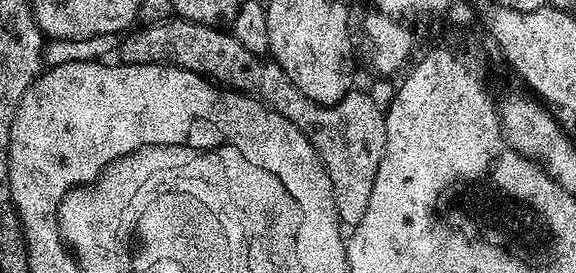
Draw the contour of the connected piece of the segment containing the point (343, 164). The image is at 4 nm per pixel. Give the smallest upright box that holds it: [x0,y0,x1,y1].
[119,19,387,226]

